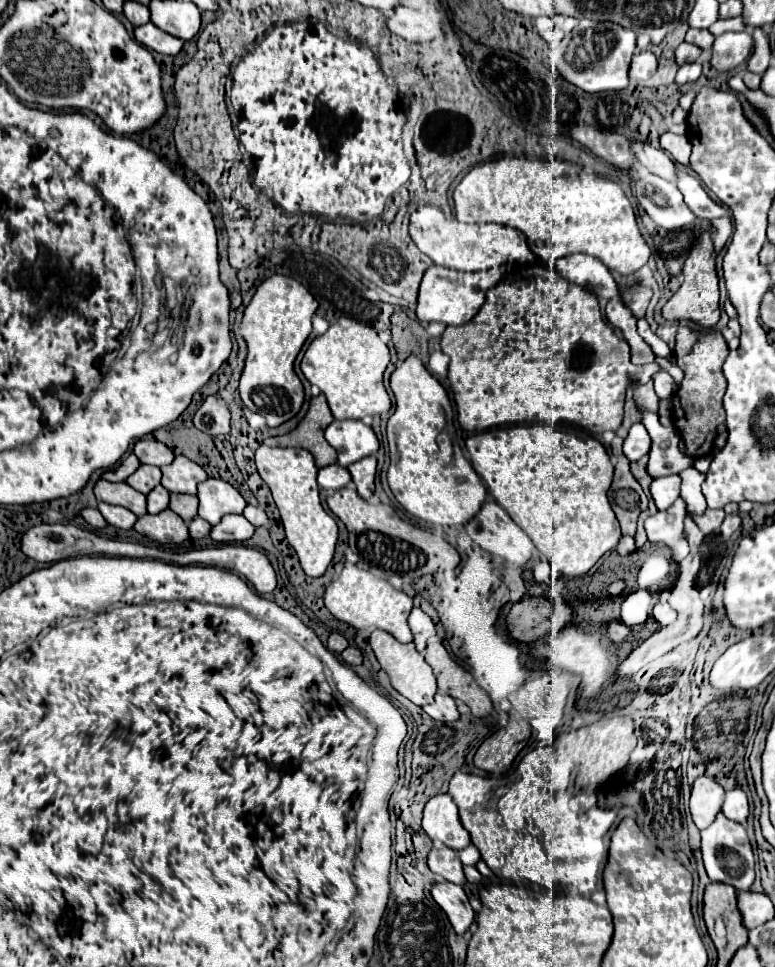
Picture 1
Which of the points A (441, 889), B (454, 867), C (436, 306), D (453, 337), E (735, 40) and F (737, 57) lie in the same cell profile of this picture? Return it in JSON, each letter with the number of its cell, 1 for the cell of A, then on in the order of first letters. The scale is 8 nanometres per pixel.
{"A":1,"B":2,"C":3,"D":4,"E":5,"F":5}

